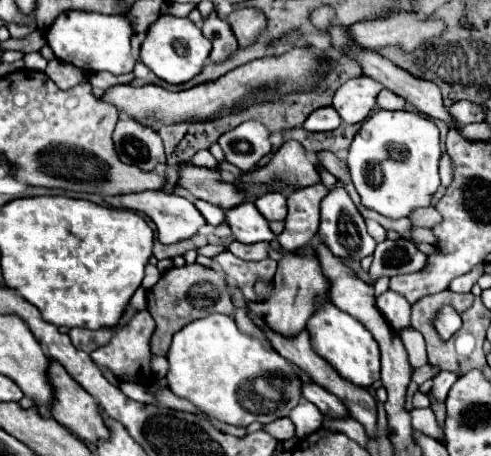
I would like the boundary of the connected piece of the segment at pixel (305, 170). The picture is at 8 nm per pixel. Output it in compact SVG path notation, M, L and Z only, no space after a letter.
M298 141L284 143L266 167L244 173L240 179L248 181L248 185L256 181L260 181L260 185L268 185L268 181L274 181L276 177L280 177L280 181L296 181L296 187L308 187L320 181L316 167Z

